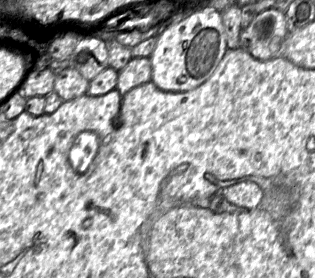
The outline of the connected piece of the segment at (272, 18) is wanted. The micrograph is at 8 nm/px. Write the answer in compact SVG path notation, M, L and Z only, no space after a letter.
M267 9L254 17L240 33L240 47L259 61L282 55L289 32L285 12Z

